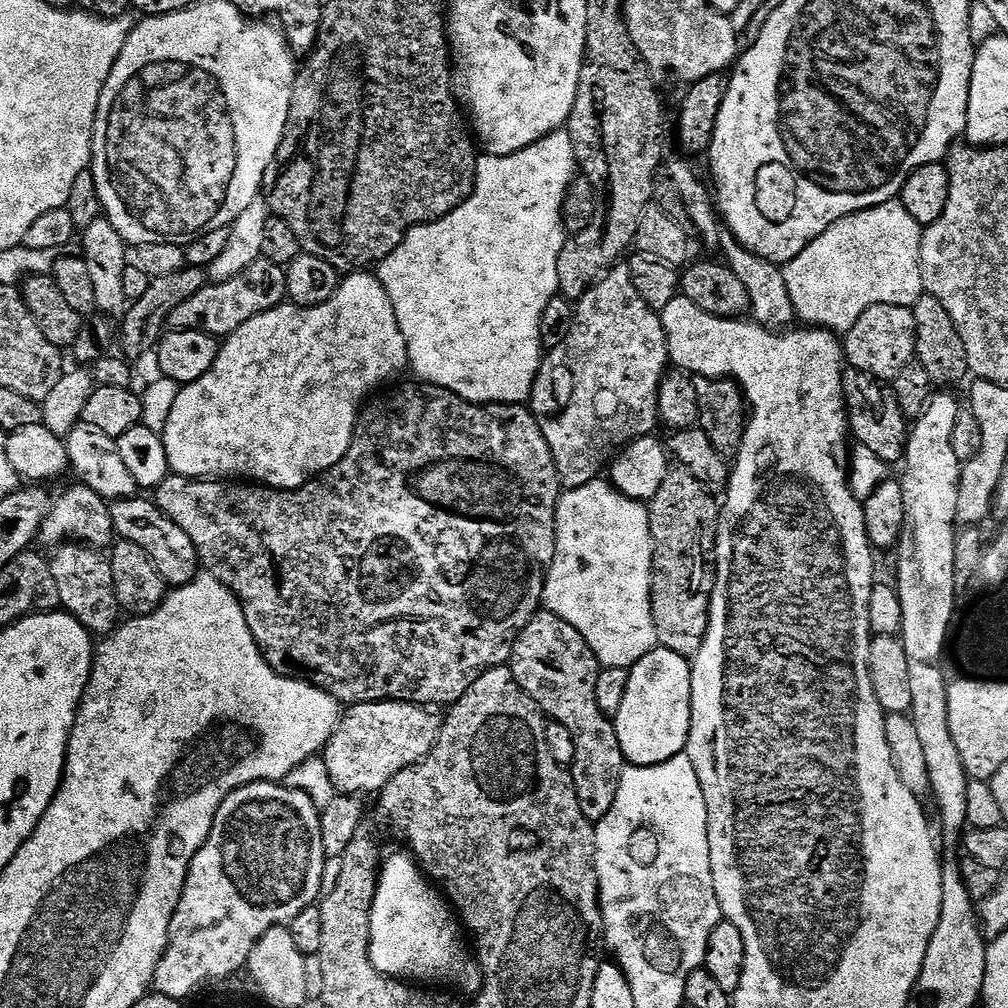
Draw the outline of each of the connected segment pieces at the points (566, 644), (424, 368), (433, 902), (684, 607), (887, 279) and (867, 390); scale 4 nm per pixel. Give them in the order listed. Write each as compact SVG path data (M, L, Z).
M541 610L518 634L512 647L510 667L516 685L536 703L548 720L557 720L566 726L570 738L574 738L574 762L570 771L582 814L593 822L606 818L610 806L614 806L626 761L622 746L618 746L615 723L598 710L598 698L594 698L594 682L598 682L602 667L594 650L590 650L582 634L578 634L570 622L558 618L558 614Z
M557 130L543 136L536 144L526 146L526 150L518 150L505 156L481 155L476 162L476 185L472 187L472 195L464 203L440 220L432 224L419 224L404 236L404 240L390 255L378 265L378 275L386 290L386 298L390 298L390 306L394 306L394 318L398 318L398 326L402 330L402 338L406 338L406 350L410 372L417 381L442 386L464 400L475 404L524 404L531 397L532 387L540 369L542 345L540 343L540 323L542 310L546 310L546 302L560 290L558 282L558 254L564 248L566 233L560 217L562 202L566 198L568 188L578 175L578 165L573 146L567 131Z
M407 851L396 852L381 863L370 914L370 934L370 958L382 974L405 982L437 980L461 988L464 994L479 992L480 966L462 935L457 913Z
M672 466L658 494L646 504L652 535L652 617L656 643L685 658L698 654L708 626L710 545L718 523L718 500L711 495L715 496L685 468Z
M899 199L888 200L873 208L854 212L830 226L798 258L783 265L786 290L790 292L790 302L797 317L805 325L824 328L828 332L847 334L870 310L870 306L902 306L912 309L918 298L925 295L920 269L920 243L924 237L922 225L910 218L910 210Z
M845 367L843 374L844 411L848 413L851 439L878 454L884 464L899 465L904 459L904 447L908 445L910 420L898 406L894 390L887 383L875 380L870 374L859 372L856 368Z

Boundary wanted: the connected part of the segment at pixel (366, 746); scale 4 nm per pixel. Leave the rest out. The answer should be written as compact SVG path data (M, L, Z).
M383 700L369 704L353 704L341 715L328 745L324 747L322 758L326 762L326 770L330 774L330 782L334 782L337 793L340 794L365 794L372 792L379 794L402 770L414 766L436 745L440 733L441 717L435 716L435 711L418 704L407 704L397 700Z

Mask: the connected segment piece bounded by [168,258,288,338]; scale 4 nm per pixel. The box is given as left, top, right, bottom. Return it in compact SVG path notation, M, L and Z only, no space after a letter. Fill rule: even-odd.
M261 258L250 262L250 266L246 266L228 282L205 284L198 294L194 294L194 298L175 307L168 318L168 328L198 330L217 338L227 338L234 334L234 330L238 330L238 326L250 322L250 318L258 318L258 314L266 314L266 310L274 310L287 300L285 265Z

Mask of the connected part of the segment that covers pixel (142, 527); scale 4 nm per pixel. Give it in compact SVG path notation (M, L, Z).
M137 494L125 500L111 501L109 512L115 535L119 539L142 546L142 550L146 550L146 558L154 562L154 570L162 574L165 585L179 586L188 583L201 567L190 534L186 534L186 530L182 530L178 522L174 522L166 513L161 512L155 499L143 500L142 496Z

